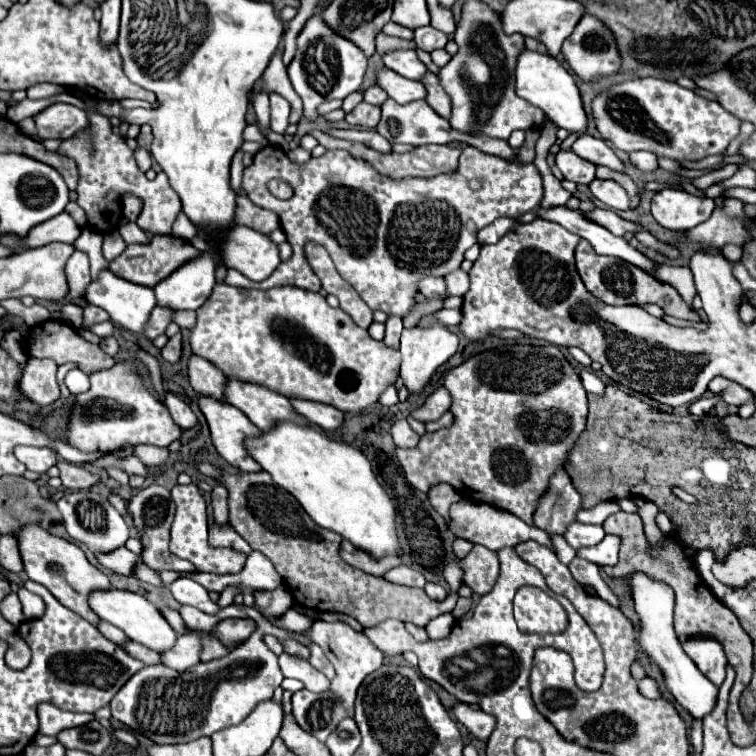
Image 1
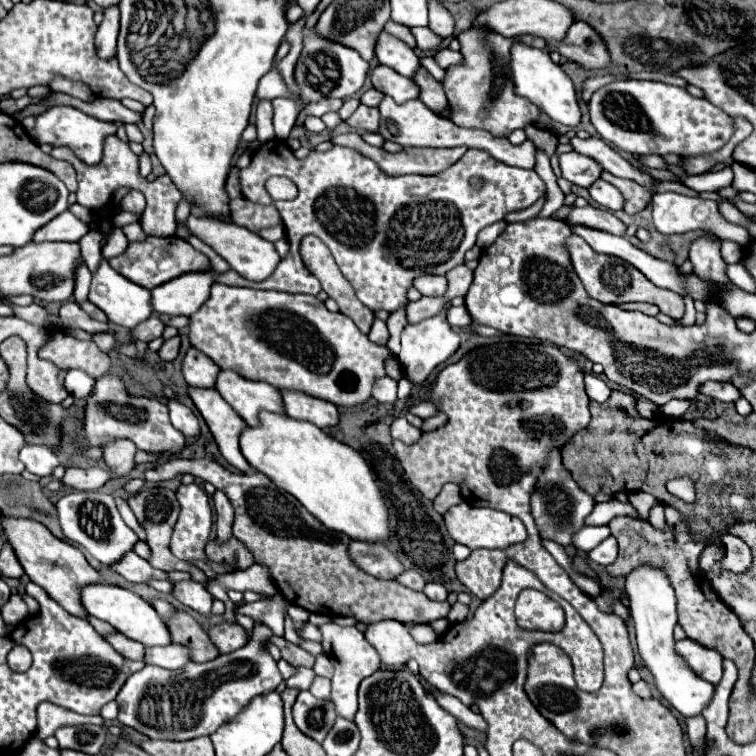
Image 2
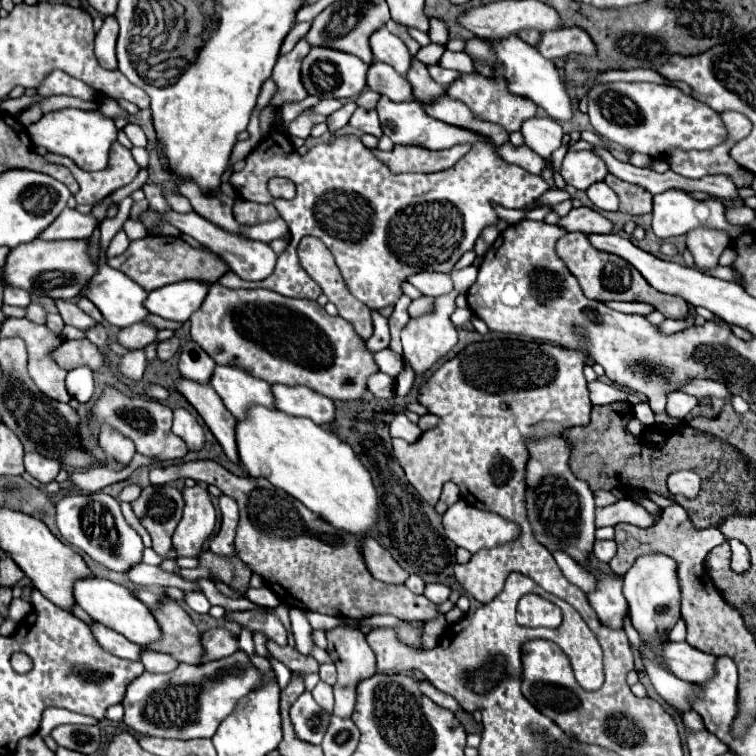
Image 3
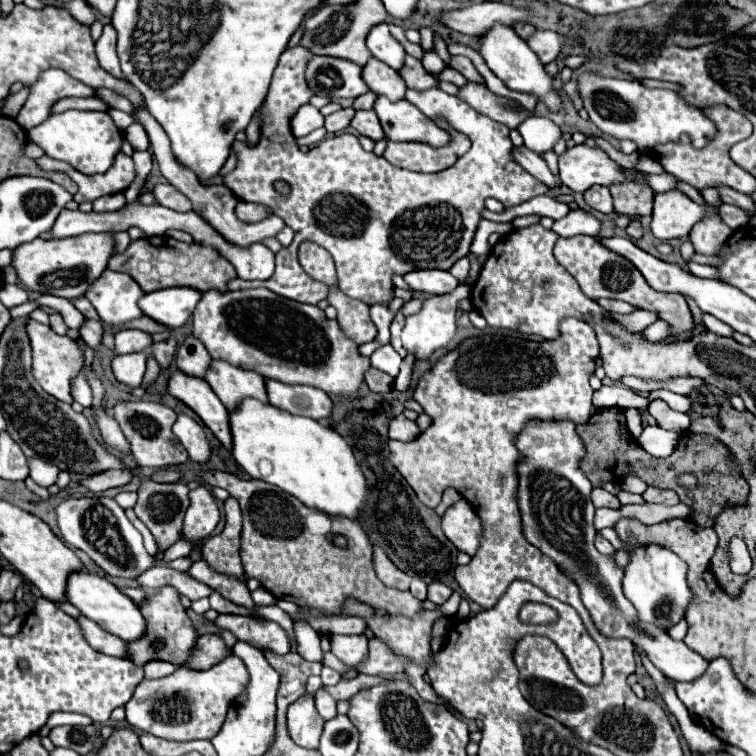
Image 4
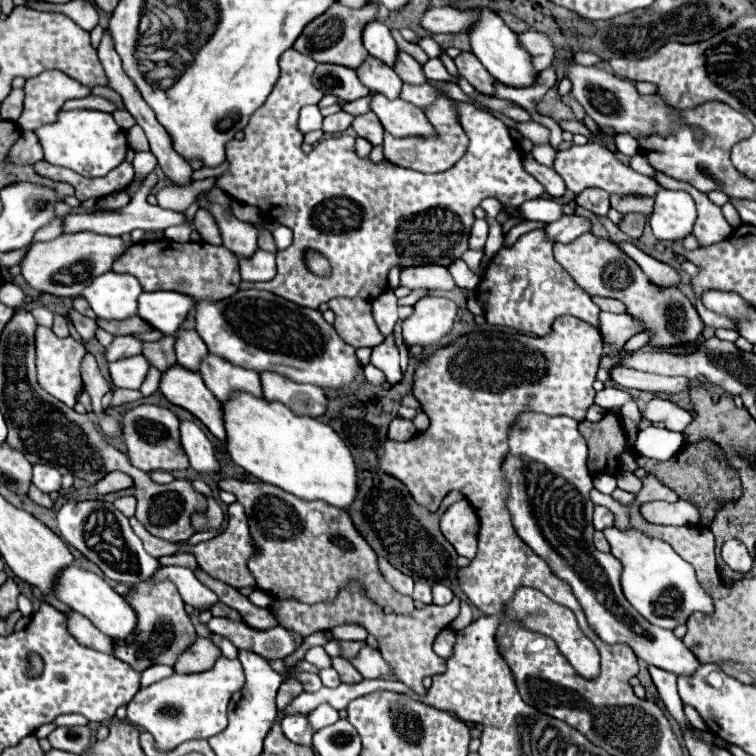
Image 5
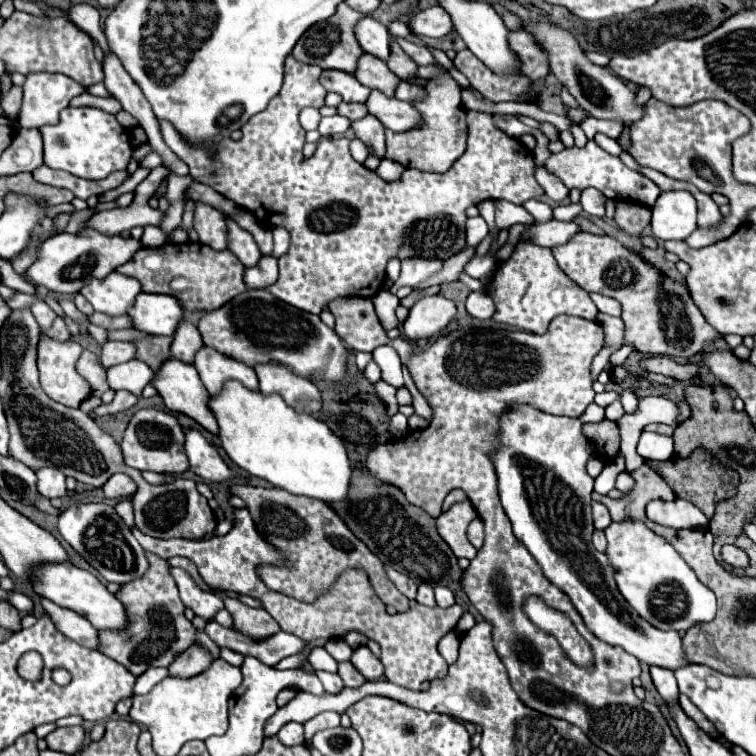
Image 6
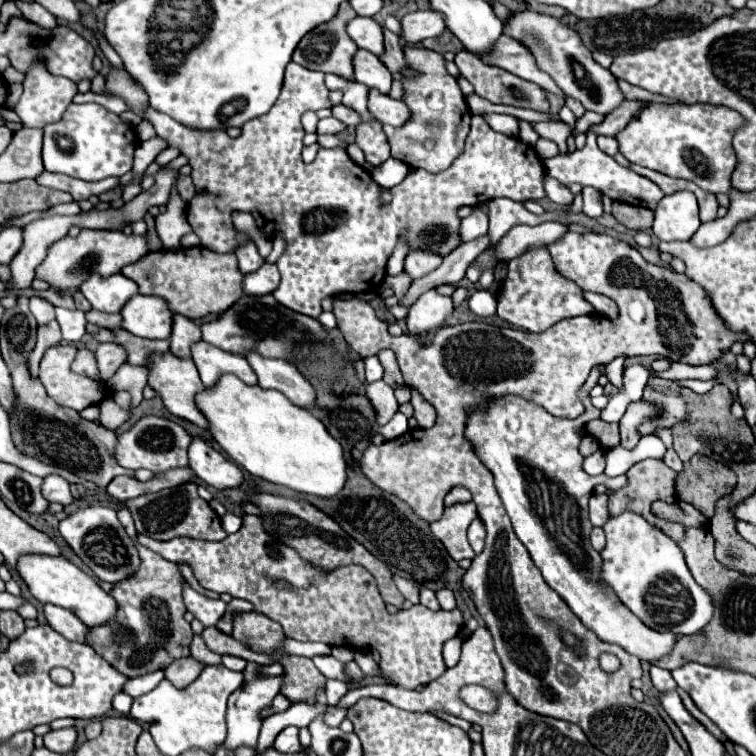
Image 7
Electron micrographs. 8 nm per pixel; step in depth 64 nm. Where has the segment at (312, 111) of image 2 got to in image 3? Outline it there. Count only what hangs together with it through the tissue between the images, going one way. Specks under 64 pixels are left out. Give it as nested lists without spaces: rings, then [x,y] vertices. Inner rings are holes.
[[[322,100],[314,110],[318,112],[318,114],[324,114],[324,116],[330,116],[334,110],[338,110],[342,106],[342,102],[340,100]]]

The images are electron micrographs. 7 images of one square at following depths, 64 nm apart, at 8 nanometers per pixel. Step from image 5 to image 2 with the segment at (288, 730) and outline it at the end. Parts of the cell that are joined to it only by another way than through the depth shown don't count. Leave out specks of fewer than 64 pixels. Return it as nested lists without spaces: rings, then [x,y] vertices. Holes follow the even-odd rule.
[[[302,690],[298,694],[298,700],[296,700],[292,712],[294,712],[294,722],[296,722],[298,730],[318,742],[322,742],[326,738],[326,734],[330,732],[330,728],[336,720],[334,704],[314,698],[308,690]]]

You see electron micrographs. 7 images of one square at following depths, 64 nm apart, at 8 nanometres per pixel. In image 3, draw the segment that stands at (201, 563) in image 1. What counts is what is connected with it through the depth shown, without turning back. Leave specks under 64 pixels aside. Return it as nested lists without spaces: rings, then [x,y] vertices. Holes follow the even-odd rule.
[[[200,484],[182,490],[186,508],[174,532],[174,548],[180,556],[198,556],[204,542],[209,539],[217,520],[217,512],[208,490]]]

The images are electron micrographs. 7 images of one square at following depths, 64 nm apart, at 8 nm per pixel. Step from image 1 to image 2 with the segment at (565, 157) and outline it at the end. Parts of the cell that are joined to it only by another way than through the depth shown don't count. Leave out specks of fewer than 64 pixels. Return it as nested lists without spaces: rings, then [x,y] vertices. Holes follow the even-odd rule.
[[[574,150],[560,154],[560,168],[562,168],[562,176],[570,184],[576,184],[582,188],[588,188],[590,184],[594,184],[604,170],[596,160],[584,154],[578,154]]]

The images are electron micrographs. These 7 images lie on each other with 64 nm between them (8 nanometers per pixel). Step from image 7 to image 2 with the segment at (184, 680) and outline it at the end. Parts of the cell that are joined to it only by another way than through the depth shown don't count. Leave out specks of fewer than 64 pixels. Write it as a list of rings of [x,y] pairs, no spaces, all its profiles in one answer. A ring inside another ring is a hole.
[[[222,622],[222,624],[210,626],[208,636],[210,636],[212,644],[216,644],[216,650],[220,654],[234,652],[236,648],[240,648],[240,646],[246,644],[246,634],[244,634],[244,628],[240,624]]]

